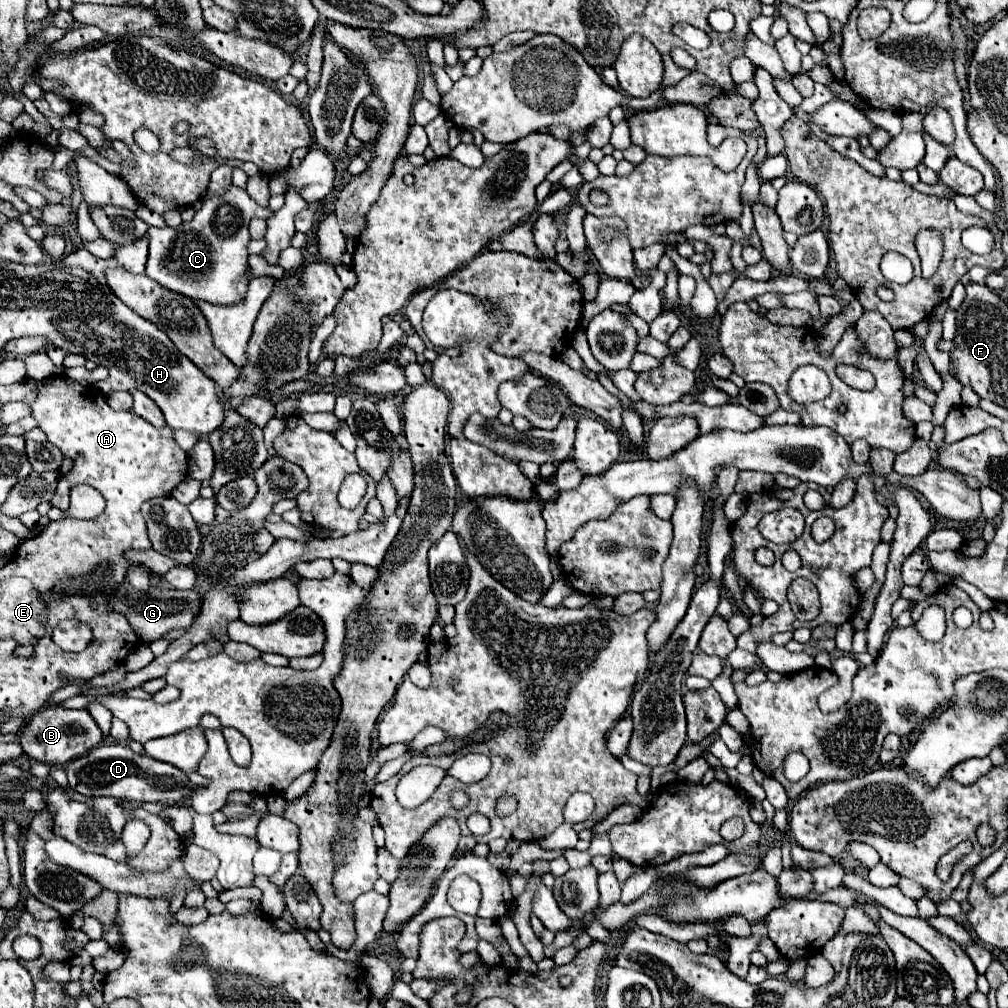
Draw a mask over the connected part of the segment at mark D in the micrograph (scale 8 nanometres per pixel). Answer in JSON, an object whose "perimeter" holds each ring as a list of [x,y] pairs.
{"perimeter":[[[100,745],[90,753],[74,759],[68,769],[70,789],[86,797],[116,797],[130,801],[160,801],[160,803],[178,803],[192,795],[190,781],[184,771],[174,769],[148,755],[138,755],[126,745]]]}

